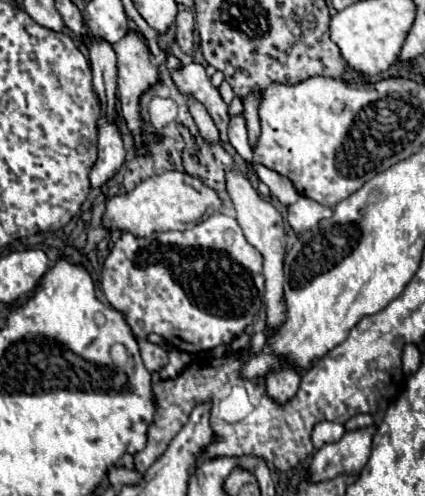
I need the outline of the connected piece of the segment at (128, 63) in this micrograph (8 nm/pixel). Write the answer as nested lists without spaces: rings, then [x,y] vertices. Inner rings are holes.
[[[130,29],[118,43],[112,45],[112,49],[116,51],[118,57],[118,93],[120,93],[120,115],[124,117],[124,121],[128,123],[128,129],[134,137],[134,147],[136,149],[144,149],[146,145],[152,145],[156,141],[160,141],[160,135],[154,133],[146,133],[144,131],[144,119],[140,115],[140,97],[142,93],[146,93],[152,85],[156,85],[160,81],[160,73],[158,73],[158,65],[152,61],[148,43],[144,39],[142,33],[138,33],[136,29]]]

